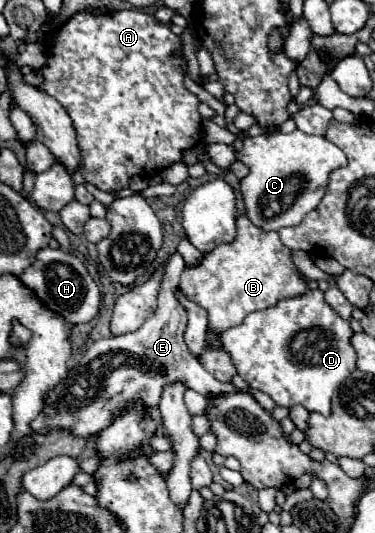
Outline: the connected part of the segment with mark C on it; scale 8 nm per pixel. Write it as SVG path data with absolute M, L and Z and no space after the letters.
M277 130L273 134L245 138L237 158L249 166L249 174L241 180L241 192L247 206L245 214L255 226L277 232L285 226L297 226L307 212L315 210L325 196L329 174L335 168L347 166L347 156L341 148L331 144L325 136L305 134L301 130L293 130L291 134Z

